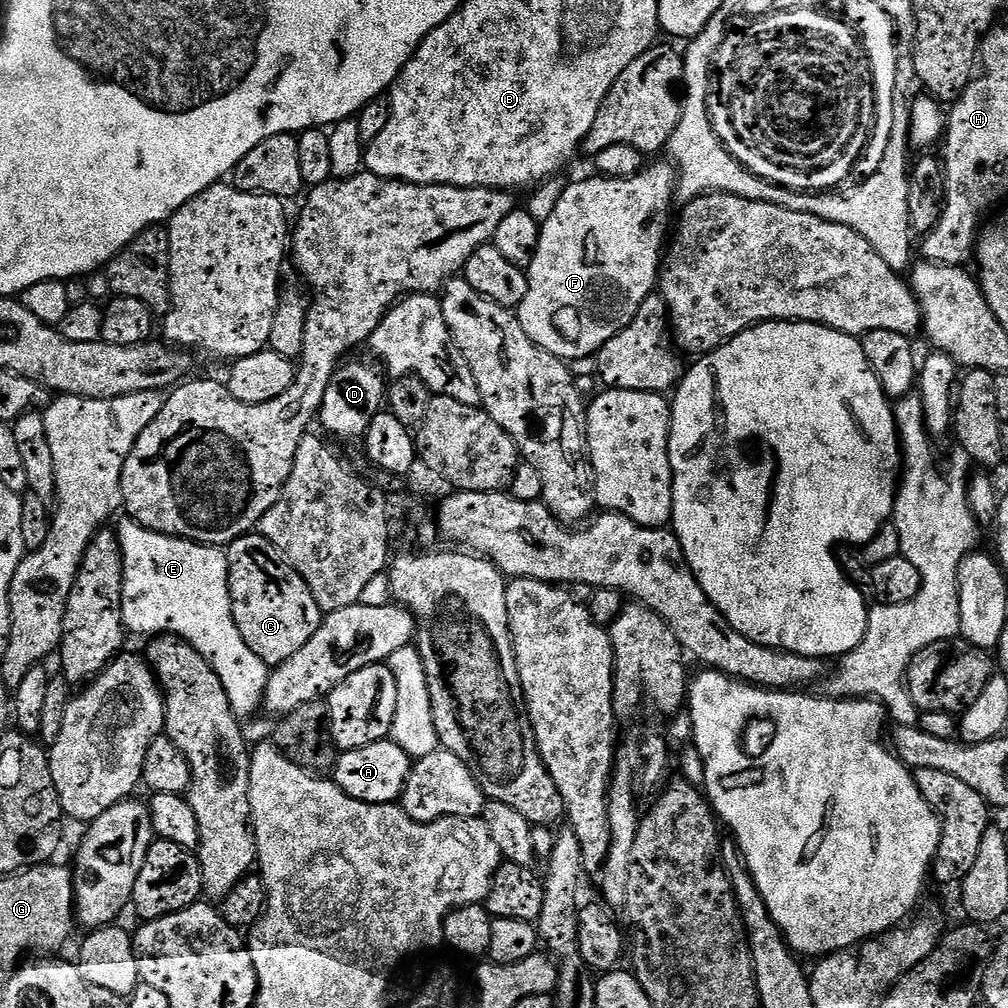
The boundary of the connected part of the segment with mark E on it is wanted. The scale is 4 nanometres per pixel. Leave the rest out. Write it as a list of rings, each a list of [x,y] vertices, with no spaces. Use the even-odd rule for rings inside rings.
[[[124,518],[118,527],[118,535],[124,563],[124,597],[120,609],[125,629],[129,633],[141,632],[144,638],[165,634],[179,636],[194,646],[194,650],[198,650],[206,662],[210,662],[237,717],[252,716],[256,708],[258,712],[264,698],[264,688],[268,685],[270,668],[262,662],[262,658],[258,658],[258,654],[254,654],[254,650],[250,650],[250,646],[246,646],[242,634],[238,634],[228,589],[227,551],[215,544],[198,544],[194,540],[185,540],[183,536],[167,536],[155,532],[131,518]]]

